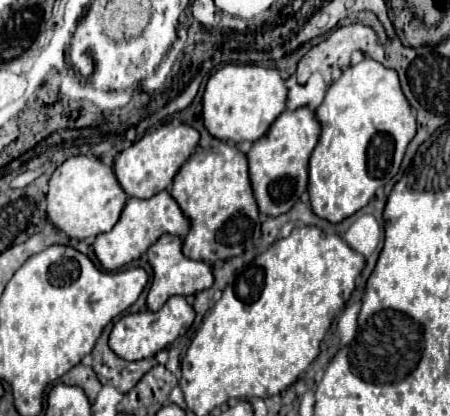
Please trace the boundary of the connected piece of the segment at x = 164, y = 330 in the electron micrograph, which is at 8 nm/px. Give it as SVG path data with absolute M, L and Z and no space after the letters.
M171 297L159 311L141 311L123 315L111 331L109 347L127 361L139 361L145 357L155 357L157 351L171 345L177 337L183 337L195 319L193 307L185 301L185 297Z

